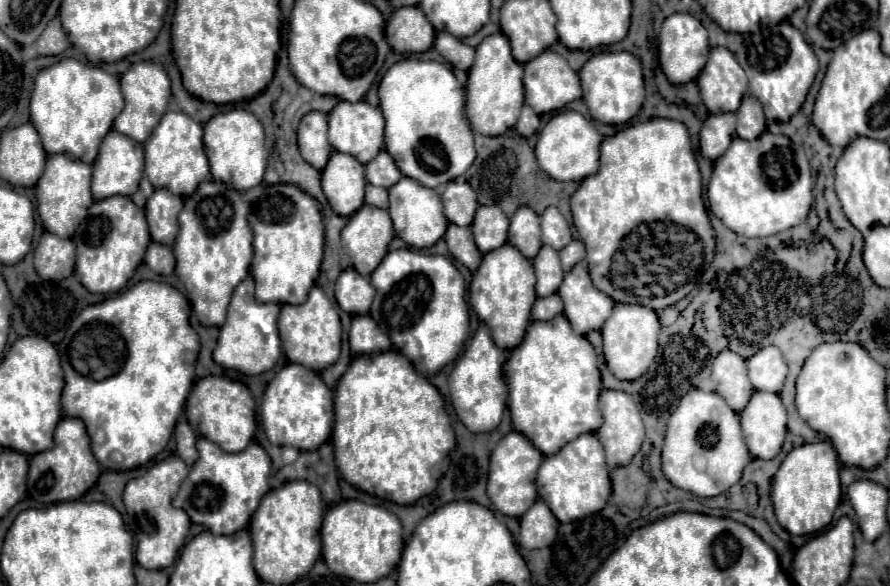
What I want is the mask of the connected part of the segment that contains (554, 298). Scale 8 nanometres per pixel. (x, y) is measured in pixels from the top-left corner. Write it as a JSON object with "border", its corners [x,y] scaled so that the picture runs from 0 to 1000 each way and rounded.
{"border":[[[618,502],[611,509],[602,509],[600,526],[598,526],[598,543],[600,546],[618,546],[629,532],[631,532],[631,512],[627,509],[627,502]]]}

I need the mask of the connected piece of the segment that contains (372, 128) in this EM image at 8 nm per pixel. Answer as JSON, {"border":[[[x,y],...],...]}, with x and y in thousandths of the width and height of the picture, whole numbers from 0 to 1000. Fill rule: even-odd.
{"border":[[[382,171],[369,191],[369,242],[375,249],[375,256],[396,263],[407,280],[416,276],[416,270],[420,270],[420,263],[425,263],[425,256],[431,246],[431,201],[427,184],[420,184],[409,171],[404,174]]]}

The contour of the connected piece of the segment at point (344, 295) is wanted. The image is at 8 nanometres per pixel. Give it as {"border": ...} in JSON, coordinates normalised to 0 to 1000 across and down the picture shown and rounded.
{"border":[[[389,457],[375,488],[380,522],[391,536],[411,536],[416,529],[420,491],[398,457]]]}

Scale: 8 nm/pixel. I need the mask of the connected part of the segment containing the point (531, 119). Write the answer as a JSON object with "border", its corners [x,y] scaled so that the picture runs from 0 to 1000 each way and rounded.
{"border":[[[589,181],[587,184],[587,195],[582,201],[582,212],[580,212],[580,222],[584,232],[598,232],[607,215],[607,201],[604,195],[600,195],[600,188],[596,188],[596,181]]]}

